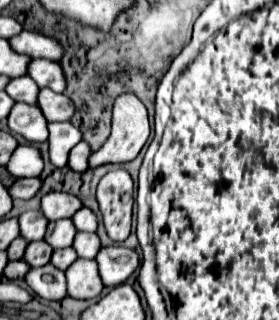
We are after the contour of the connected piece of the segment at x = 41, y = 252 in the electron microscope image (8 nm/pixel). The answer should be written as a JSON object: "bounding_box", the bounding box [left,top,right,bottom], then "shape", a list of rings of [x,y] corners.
{"bounding_box":[24,240,54,268],"shape":[[[38,240],[38,242],[30,242],[28,248],[26,248],[26,256],[24,260],[36,268],[36,266],[44,266],[50,262],[50,256],[52,256],[54,248],[46,242],[46,240]]]}

